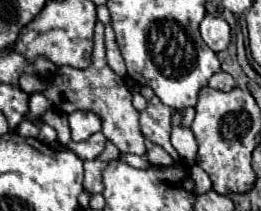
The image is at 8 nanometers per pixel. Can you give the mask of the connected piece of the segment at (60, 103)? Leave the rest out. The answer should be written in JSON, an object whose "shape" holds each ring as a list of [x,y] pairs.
{"shape":[[[97,21],[95,25],[95,49],[93,49],[93,59],[91,59],[89,69],[73,69],[73,67],[59,67],[55,71],[55,87],[49,87],[43,91],[53,105],[63,111],[63,113],[73,113],[75,109],[91,109],[91,113],[99,113],[99,119],[103,121],[103,133],[105,137],[119,147],[119,151],[143,155],[145,149],[145,139],[139,131],[139,113],[131,105],[131,91],[125,85],[125,81],[115,75],[107,61],[105,61],[105,45],[103,45],[103,23]]]}

